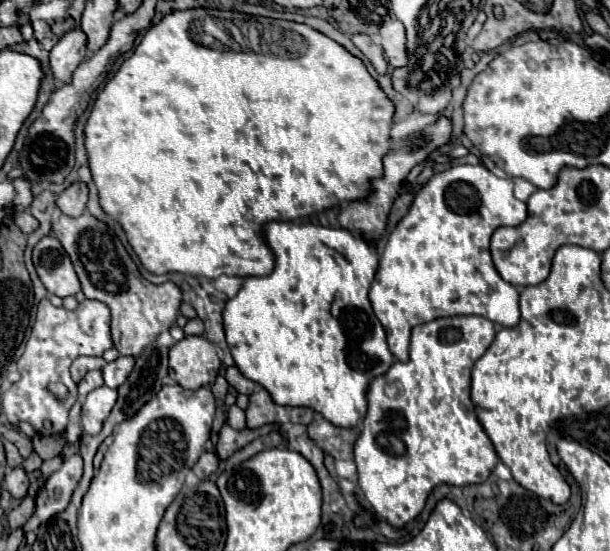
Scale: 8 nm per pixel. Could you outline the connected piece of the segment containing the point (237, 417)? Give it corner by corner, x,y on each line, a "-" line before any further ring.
238,405
228,407
228,425
234,429
244,429
246,427
246,415

